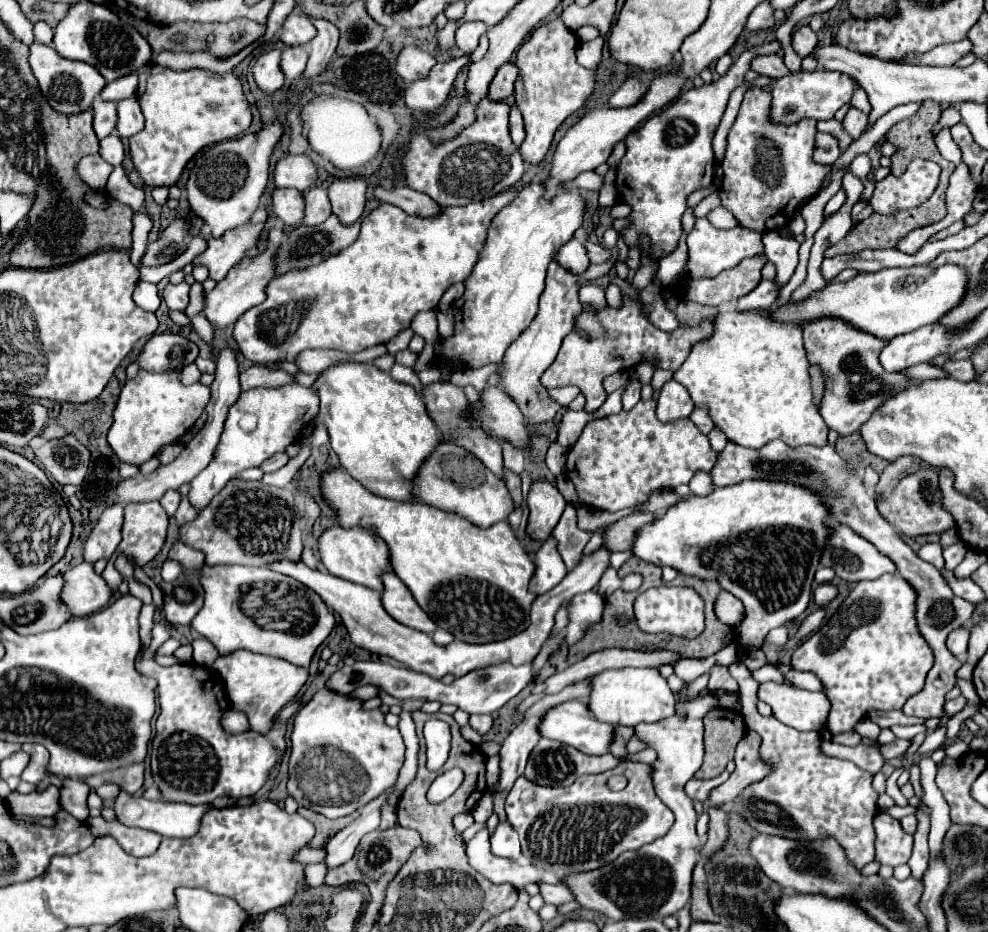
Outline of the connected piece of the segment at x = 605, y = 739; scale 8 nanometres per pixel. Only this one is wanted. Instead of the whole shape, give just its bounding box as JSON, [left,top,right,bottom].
[540,699,614,755]

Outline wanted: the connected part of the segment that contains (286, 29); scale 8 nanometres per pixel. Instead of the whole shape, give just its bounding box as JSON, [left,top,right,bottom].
[280,15,316,47]

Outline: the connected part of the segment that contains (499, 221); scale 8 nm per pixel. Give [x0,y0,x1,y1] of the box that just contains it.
[434,185,584,369]

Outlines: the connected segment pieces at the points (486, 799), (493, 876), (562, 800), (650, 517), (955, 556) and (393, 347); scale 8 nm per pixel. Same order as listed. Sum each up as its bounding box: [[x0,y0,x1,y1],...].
[[472,793,492,823],[466,829,534,889],[506,761,674,875],[604,513,656,551],[944,541,968,569],[386,329,414,355]]

